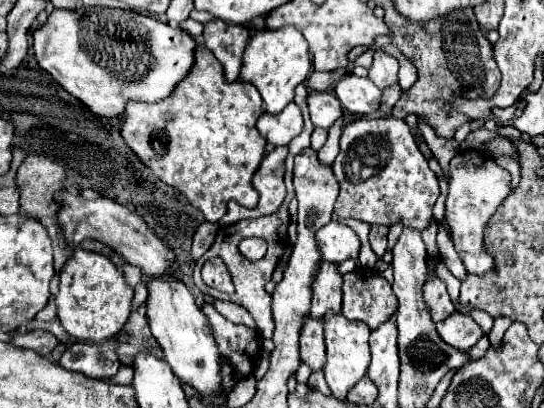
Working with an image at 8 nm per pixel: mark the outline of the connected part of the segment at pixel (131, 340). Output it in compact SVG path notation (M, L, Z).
M145 303L137 311L131 313L129 321L123 325L123 331L119 331L119 335L115 339L117 339L117 355L119 355L121 365L133 367L133 359L141 351L163 357L157 341L153 339L153 335L149 331L149 325L147 325Z

